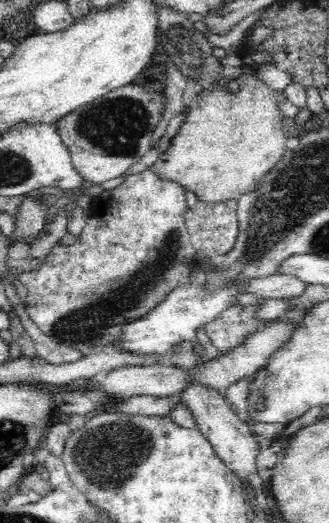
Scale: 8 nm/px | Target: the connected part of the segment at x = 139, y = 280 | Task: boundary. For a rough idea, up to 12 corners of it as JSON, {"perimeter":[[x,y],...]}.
{"perimeter":[[154,167],[92,199],[33,271],[46,335],[105,351],[189,274],[184,183]]}

